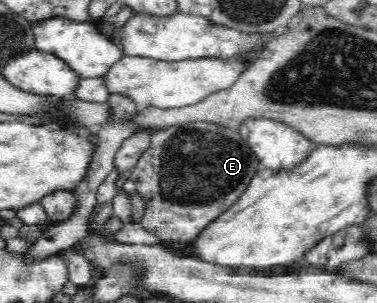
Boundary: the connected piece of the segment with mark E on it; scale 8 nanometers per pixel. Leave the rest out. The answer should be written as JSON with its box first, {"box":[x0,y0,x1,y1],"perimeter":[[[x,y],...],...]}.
{"box":[123,120,259,243],"perimeter":[[[190,120],[175,123],[156,130],[147,147],[136,161],[130,177],[123,184],[123,192],[136,195],[144,203],[142,227],[161,242],[175,241],[193,243],[213,221],[229,210],[234,202],[246,191],[252,177],[259,169],[254,150],[240,139],[235,129],[214,121]]]}

